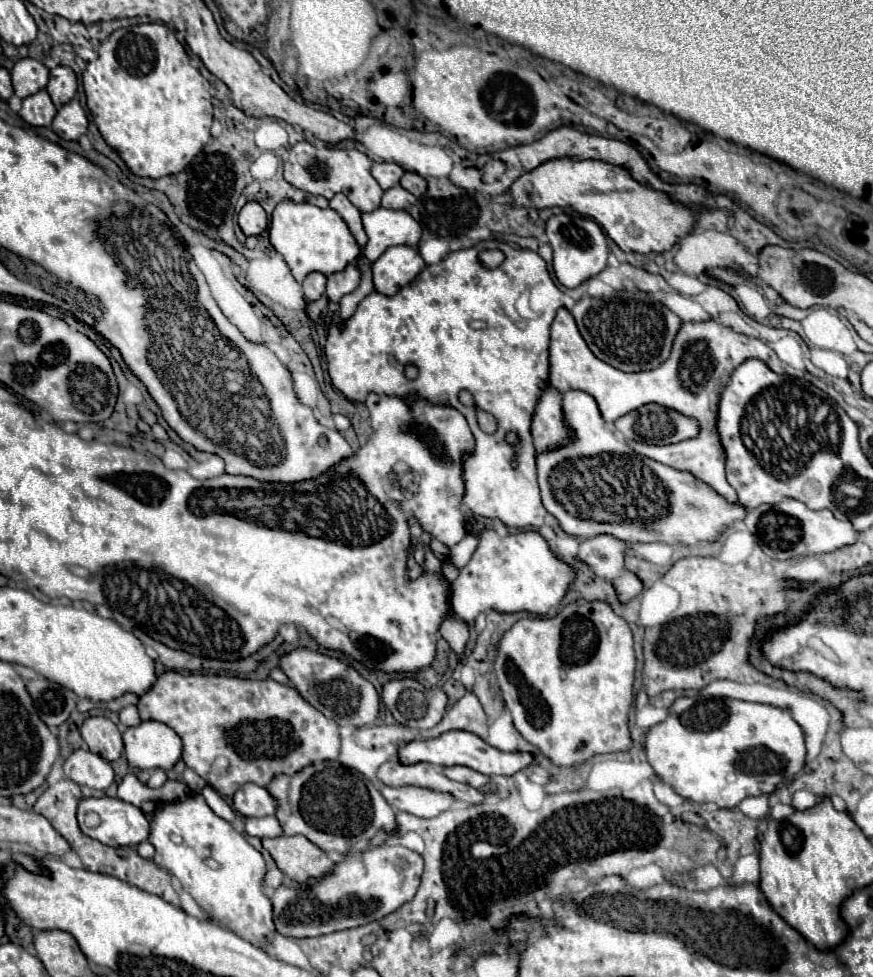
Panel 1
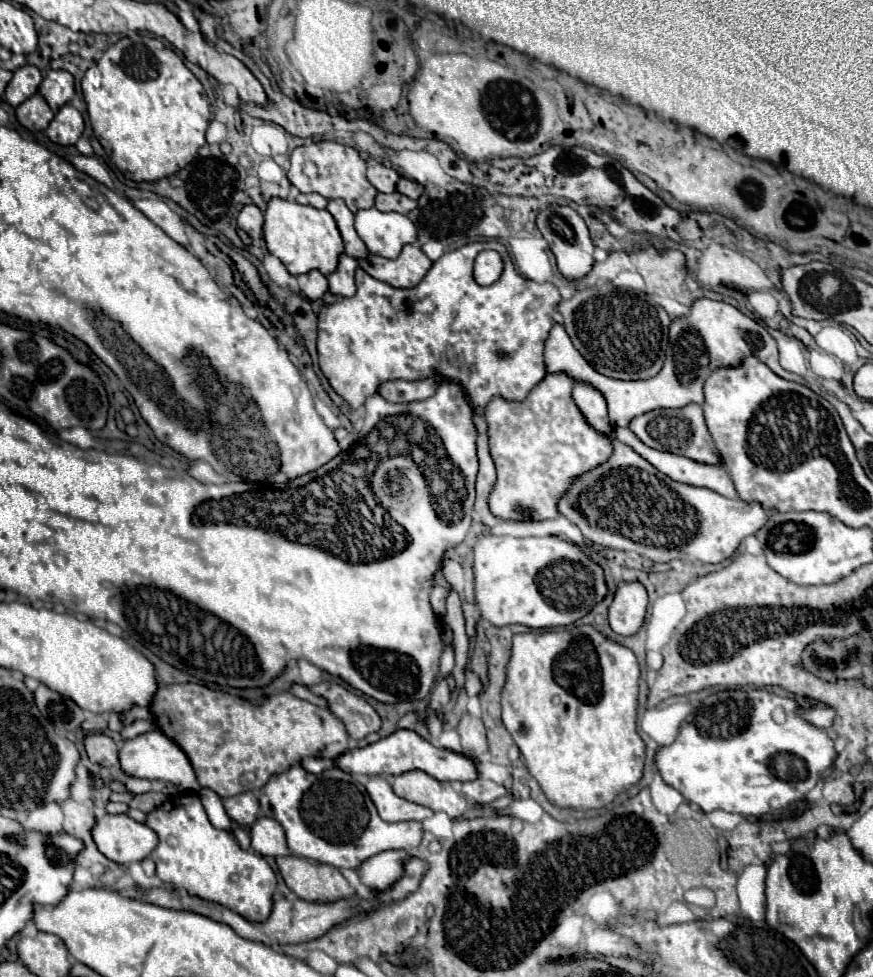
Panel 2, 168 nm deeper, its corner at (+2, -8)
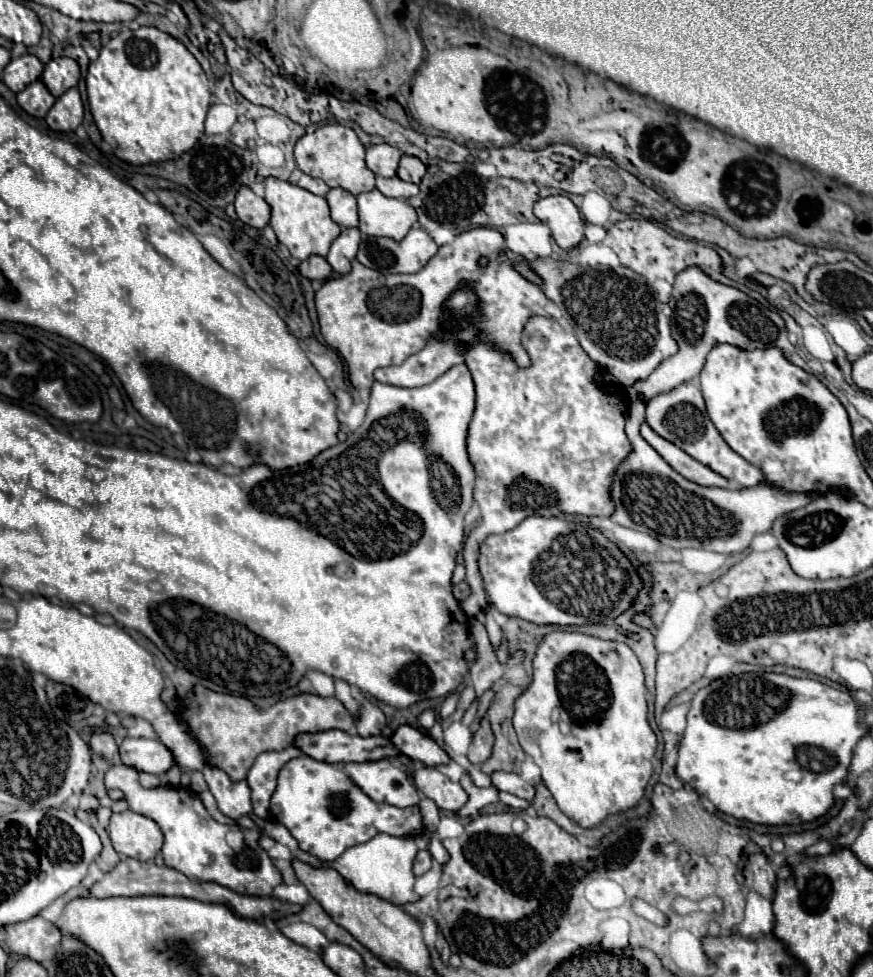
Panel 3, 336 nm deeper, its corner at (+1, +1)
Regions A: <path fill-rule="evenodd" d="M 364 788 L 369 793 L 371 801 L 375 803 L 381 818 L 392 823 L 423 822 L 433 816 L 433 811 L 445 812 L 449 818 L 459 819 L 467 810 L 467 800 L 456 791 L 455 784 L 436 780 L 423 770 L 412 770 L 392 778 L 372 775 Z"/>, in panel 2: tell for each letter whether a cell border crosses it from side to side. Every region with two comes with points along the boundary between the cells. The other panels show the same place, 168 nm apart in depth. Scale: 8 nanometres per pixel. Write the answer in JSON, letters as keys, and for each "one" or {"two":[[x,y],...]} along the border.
{"A":{"two":[[389,778],[392,789],[399,796],[434,810]]}}

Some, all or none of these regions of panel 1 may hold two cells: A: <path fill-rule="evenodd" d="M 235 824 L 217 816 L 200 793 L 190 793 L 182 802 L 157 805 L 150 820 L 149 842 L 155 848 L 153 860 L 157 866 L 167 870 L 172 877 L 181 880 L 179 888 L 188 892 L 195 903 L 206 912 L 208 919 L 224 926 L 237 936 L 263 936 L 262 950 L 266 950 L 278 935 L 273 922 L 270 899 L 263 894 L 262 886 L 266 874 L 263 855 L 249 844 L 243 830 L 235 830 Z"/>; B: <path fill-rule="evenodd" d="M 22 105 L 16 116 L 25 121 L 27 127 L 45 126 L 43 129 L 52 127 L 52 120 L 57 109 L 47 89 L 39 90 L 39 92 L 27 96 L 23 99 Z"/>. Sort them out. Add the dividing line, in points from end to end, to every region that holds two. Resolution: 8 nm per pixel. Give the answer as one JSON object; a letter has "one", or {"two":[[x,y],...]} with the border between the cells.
{"A":"one","B":"one"}

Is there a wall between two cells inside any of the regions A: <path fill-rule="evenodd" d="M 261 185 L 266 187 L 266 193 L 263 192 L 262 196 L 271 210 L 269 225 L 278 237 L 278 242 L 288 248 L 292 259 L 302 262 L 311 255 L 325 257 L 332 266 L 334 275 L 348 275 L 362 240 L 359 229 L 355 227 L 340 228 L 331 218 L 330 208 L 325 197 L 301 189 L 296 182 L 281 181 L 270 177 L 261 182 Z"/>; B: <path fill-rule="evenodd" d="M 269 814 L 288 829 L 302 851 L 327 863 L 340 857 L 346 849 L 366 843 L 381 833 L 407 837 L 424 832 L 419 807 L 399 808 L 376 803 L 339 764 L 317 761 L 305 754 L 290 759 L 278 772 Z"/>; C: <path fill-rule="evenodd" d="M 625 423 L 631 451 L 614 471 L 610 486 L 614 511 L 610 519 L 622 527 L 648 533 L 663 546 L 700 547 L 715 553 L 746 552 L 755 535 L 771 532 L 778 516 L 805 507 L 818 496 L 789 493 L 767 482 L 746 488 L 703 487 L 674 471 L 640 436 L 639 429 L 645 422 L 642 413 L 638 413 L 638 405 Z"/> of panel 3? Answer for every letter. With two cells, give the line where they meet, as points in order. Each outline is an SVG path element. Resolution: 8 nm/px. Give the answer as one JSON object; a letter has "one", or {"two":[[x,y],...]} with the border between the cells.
{"A":{"two":[[343,229],[330,244],[325,254],[326,257]]},"B":"one","C":"one"}

